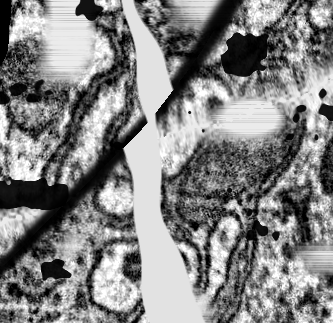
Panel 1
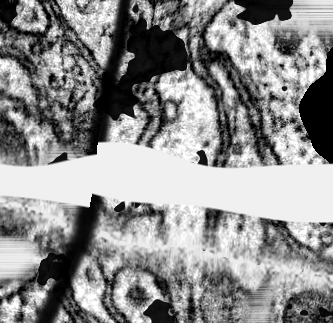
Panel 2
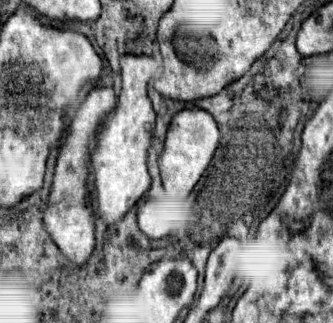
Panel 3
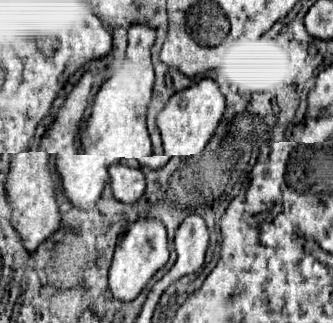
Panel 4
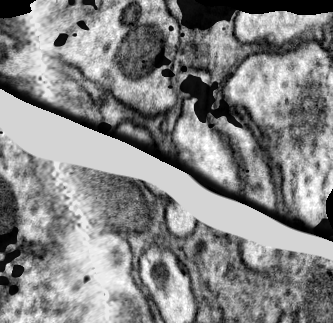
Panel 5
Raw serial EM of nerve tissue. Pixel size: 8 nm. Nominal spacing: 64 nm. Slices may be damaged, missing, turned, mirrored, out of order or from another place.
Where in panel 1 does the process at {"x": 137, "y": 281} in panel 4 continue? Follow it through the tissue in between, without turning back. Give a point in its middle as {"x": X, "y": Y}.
{"x": 126, "y": 272}

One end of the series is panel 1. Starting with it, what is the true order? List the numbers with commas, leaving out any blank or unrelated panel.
1, 3, 5, 2, 4

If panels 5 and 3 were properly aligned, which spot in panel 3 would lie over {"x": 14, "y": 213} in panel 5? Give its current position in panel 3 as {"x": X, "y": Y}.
{"x": 316, "y": 188}

